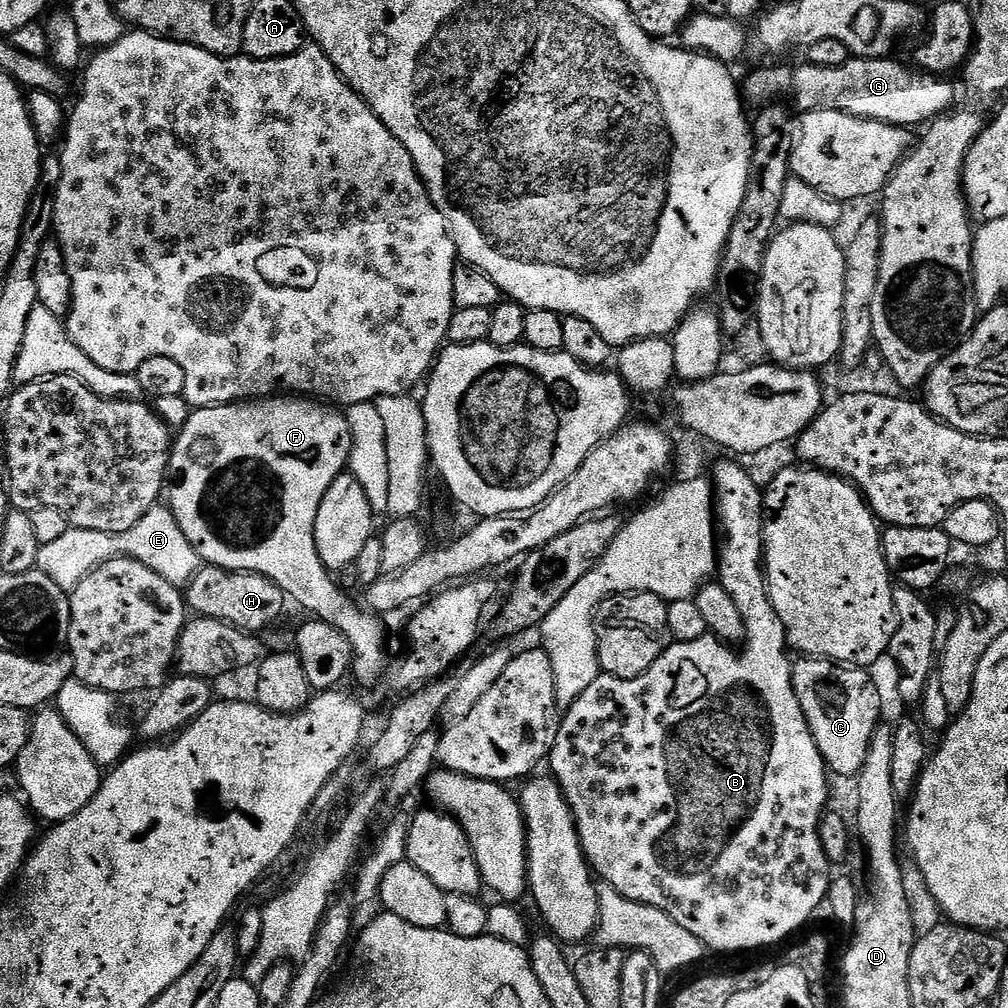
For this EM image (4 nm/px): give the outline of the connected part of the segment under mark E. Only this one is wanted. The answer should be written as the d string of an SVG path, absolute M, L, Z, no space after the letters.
M157 502L147 514L138 518L138 522L134 522L134 526L130 526L130 530L122 530L122 534L69 527L62 538L40 545L36 568L50 577L59 588L71 590L82 582L82 578L86 578L86 574L118 556L142 562L142 566L154 570L154 574L162 574L166 582L177 586L188 585L202 566L200 555L194 546L190 546L190 538L182 534L182 526L178 526L178 518L174 518L171 508L167 503Z

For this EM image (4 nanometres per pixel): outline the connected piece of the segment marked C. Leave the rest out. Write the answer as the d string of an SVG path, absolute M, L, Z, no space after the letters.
M800 658L792 665L792 681L798 702L804 711L808 729L812 732L814 742L822 754L829 773L855 778L862 770L862 762L866 762L866 754L870 750L870 738L876 728L881 727L880 692L876 684L867 676L860 666L845 666L834 660L819 658Z

